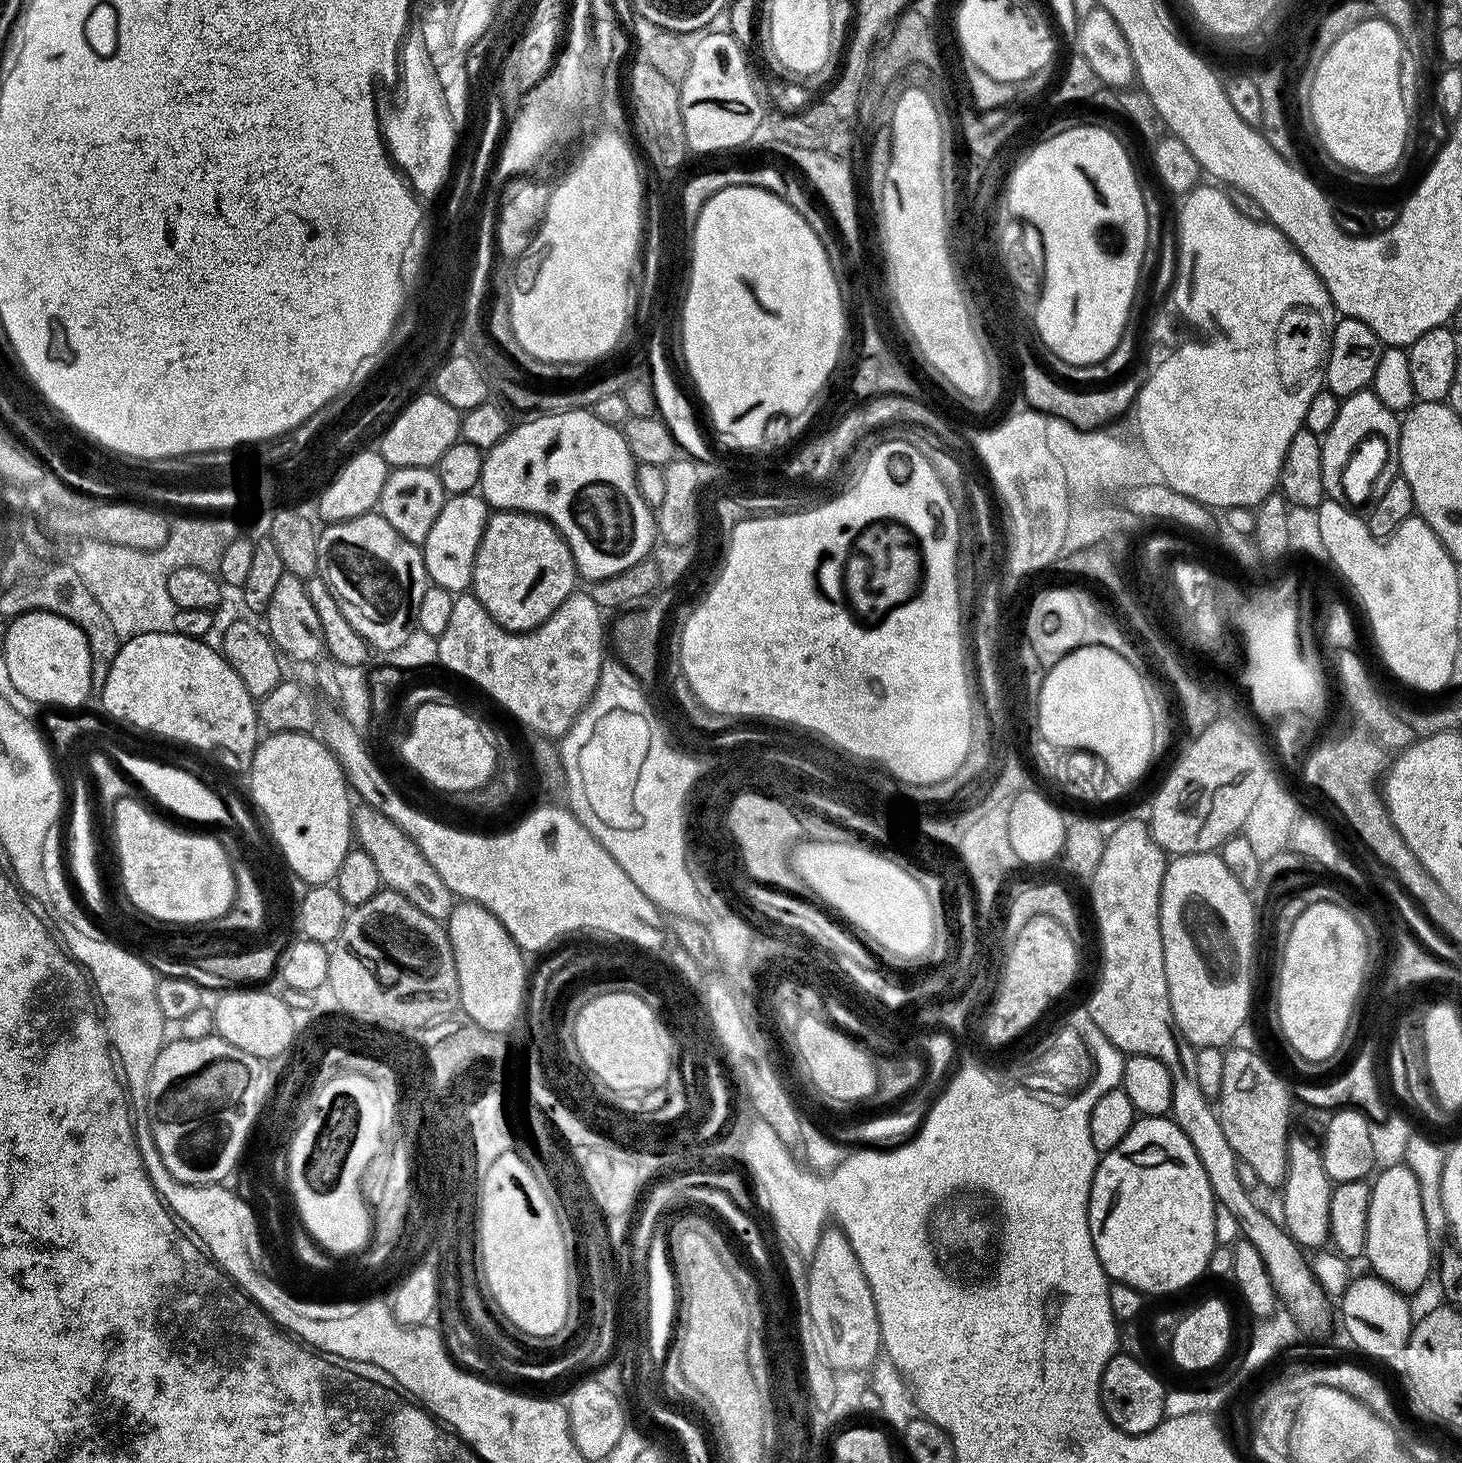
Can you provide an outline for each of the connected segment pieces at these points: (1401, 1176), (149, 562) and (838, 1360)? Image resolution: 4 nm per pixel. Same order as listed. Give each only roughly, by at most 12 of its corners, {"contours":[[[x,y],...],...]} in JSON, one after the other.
{"contours":[[[1403,1162],[1372,1197],[1369,1269],[1413,1294],[1434,1272],[1420,1183]],[[105,540],[72,569],[122,638],[170,632],[164,564]],[[839,1227],[807,1270],[824,1358],[866,1371],[882,1350],[872,1288]]]}

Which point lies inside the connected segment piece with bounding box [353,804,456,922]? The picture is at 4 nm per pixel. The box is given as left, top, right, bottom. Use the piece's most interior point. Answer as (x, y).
(402, 868)

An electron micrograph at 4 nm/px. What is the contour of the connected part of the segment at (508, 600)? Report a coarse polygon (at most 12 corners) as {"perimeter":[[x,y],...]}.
{"perimeter":[[489,515],[470,592],[531,632],[577,591],[545,516]]}

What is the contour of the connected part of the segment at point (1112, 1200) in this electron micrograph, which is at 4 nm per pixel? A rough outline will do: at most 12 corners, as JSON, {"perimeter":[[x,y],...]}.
{"perimeter":[[1145,1116],[1096,1165],[1109,1281],[1208,1272],[1216,1197],[1190,1138]]}

